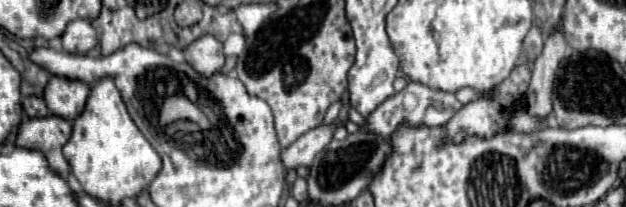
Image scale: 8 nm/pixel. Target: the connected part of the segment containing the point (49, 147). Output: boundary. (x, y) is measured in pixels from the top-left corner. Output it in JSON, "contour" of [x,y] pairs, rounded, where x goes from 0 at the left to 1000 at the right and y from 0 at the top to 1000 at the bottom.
{"contour":[[[45,570],[29,618],[26,705],[42,725],[61,725],[73,754],[77,802],[99,860],[109,860],[112,802],[99,754],[99,705],[112,676],[115,589],[80,570]]]}

